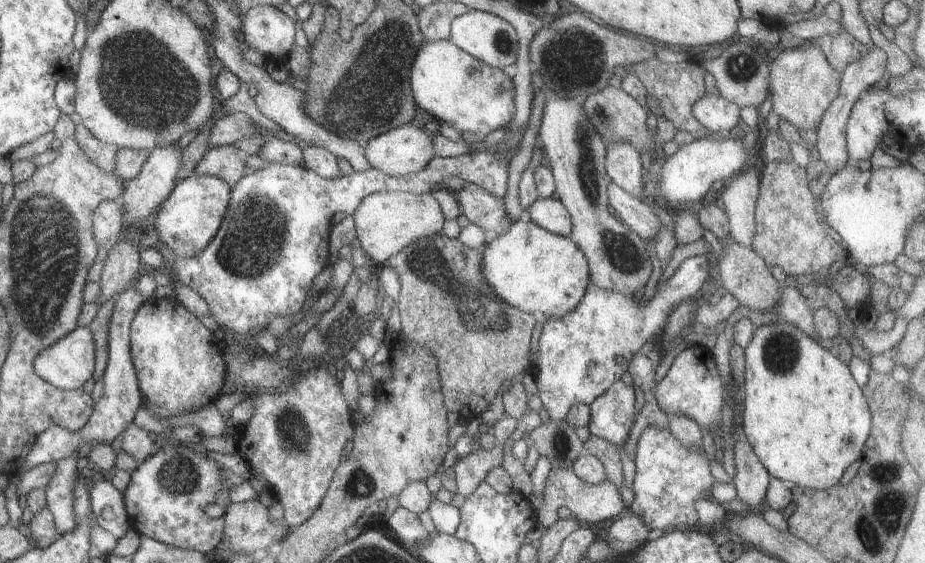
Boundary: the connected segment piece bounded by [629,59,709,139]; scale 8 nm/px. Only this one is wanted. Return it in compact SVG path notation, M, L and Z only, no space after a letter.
M659 60L640 61L629 70L644 84L648 93L655 96L660 103L664 116L672 122L678 130L686 130L695 138L708 138L706 130L692 114L693 104L706 95L704 76L707 70L694 60L681 63L664 63Z

